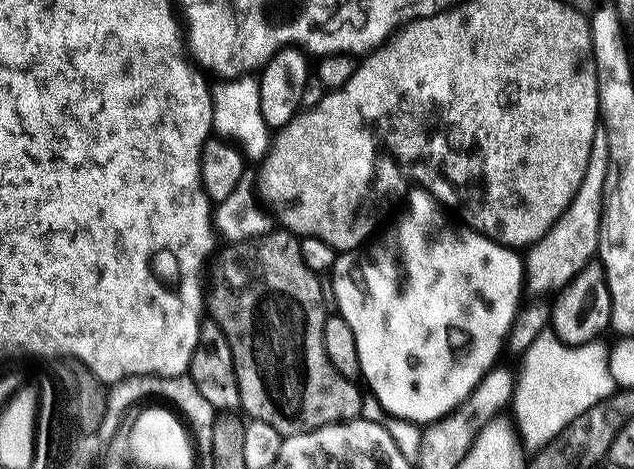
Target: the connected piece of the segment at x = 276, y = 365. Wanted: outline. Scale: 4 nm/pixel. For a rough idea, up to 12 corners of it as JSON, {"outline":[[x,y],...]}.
{"outline":[[278,228],[223,245],[204,306],[247,419],[363,413],[324,348],[324,282]]}

